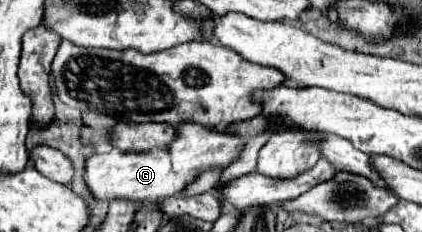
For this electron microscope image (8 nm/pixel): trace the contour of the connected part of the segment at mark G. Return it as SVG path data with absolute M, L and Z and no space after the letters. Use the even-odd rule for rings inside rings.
M184 123L176 127L176 139L168 147L154 147L150 151L134 153L112 149L104 155L92 155L86 161L86 183L96 199L132 199L132 201L156 201L182 193L208 169L226 169L234 163L244 147L242 137L220 131L216 127L204 127L198 123Z

